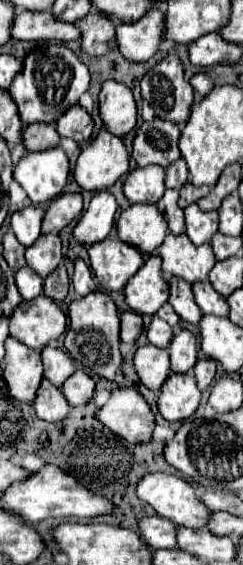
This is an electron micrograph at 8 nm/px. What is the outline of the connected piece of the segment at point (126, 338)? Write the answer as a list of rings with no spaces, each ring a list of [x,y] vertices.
[[[135,311],[121,313],[121,343],[135,343],[143,331],[143,319]]]

